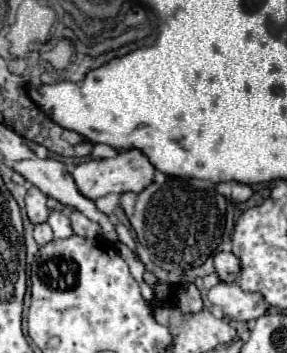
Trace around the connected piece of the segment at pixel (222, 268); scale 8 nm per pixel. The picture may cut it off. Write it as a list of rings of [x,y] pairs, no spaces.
[[[218,253],[214,257],[214,265],[216,265],[216,273],[220,275],[222,281],[226,281],[226,283],[236,281],[236,277],[240,273],[240,259],[234,253]]]

